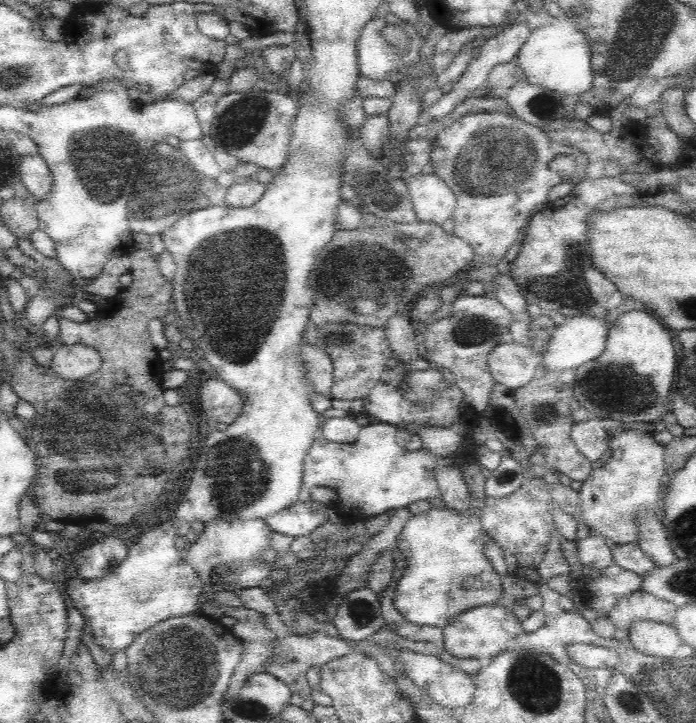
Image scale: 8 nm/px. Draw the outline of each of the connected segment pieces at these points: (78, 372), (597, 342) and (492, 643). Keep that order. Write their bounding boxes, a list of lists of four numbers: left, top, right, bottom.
[[50,342,102,380],[544,316,612,370],[444,606,522,658]]

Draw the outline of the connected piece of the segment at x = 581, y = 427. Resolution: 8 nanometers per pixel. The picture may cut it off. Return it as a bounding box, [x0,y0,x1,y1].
[572,418,612,462]

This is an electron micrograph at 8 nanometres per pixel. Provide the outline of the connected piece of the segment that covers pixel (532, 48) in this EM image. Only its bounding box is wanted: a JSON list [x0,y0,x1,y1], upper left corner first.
[518,16,594,96]

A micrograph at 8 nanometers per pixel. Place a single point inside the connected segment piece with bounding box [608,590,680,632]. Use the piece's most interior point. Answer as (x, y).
(640, 605)

